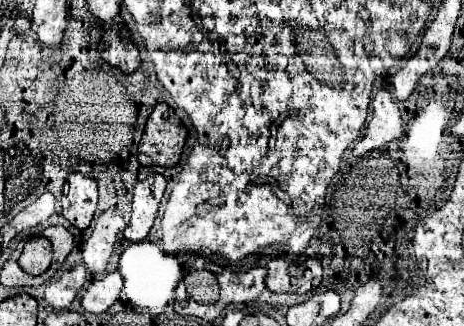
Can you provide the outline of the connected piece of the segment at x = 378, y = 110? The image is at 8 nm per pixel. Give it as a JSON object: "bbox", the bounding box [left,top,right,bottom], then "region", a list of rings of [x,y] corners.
{"bbox":[353,89,401,155],"region":[[[379,89],[373,99],[373,117],[365,129],[365,137],[361,137],[353,151],[365,155],[367,151],[381,149],[393,139],[401,137],[401,115],[393,95],[387,89]]]}

